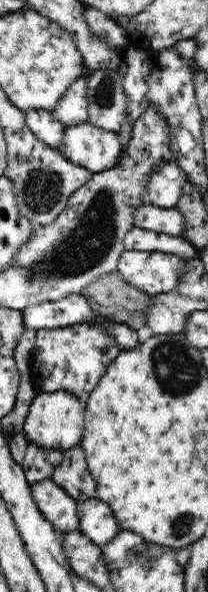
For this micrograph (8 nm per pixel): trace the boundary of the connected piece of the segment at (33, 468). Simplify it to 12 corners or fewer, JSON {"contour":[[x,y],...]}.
{"contour":[[29,444],[21,463],[26,481],[51,479],[64,452]]}

